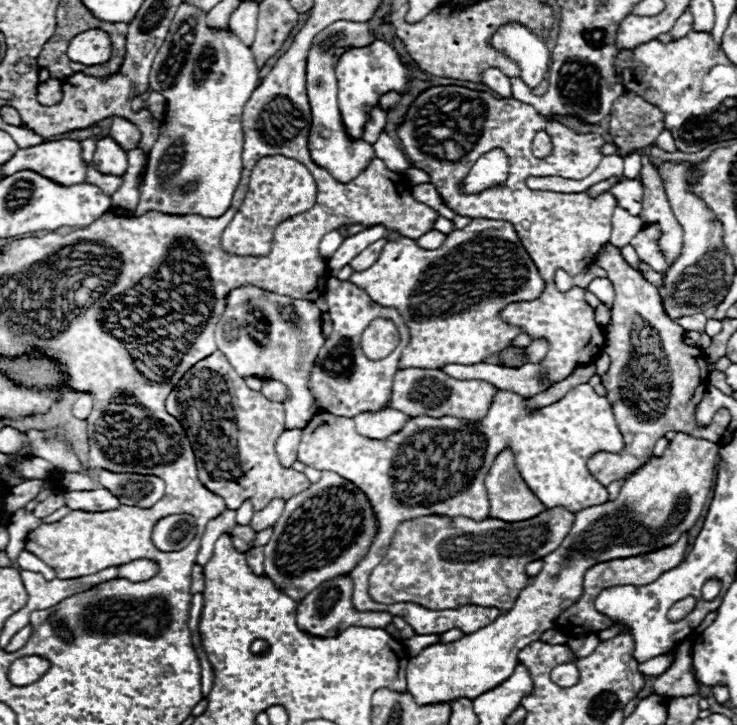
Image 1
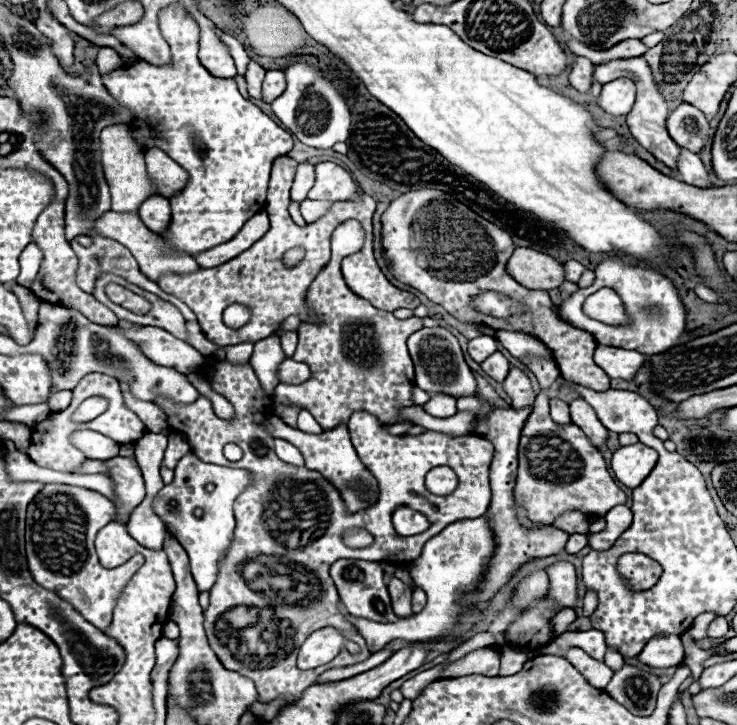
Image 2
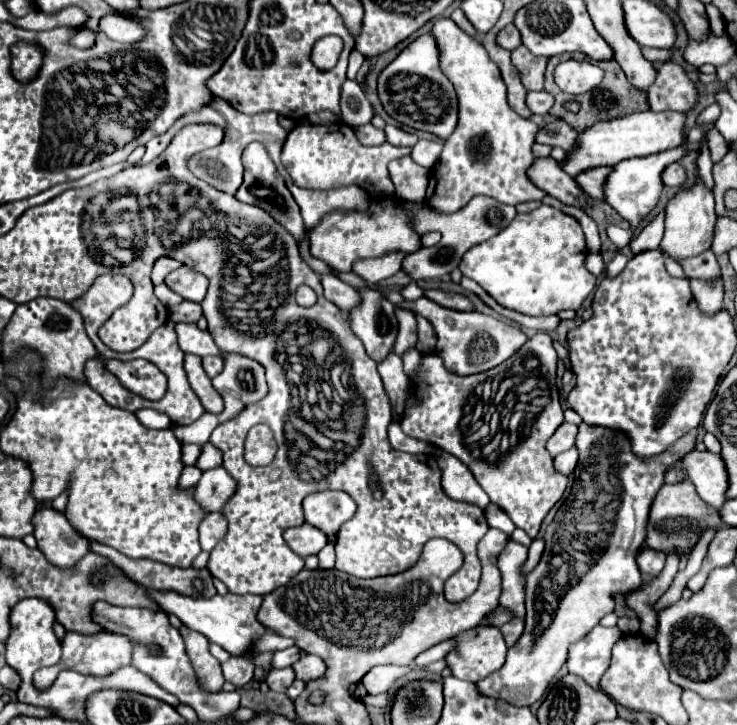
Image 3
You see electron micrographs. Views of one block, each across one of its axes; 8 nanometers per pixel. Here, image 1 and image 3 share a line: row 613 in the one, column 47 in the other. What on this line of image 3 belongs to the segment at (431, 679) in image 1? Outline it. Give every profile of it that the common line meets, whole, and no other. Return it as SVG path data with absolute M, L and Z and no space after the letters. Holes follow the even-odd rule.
M48 504L38 508L32 524L38 548L52 566L74 568L74 564L90 552L88 540L68 524L62 512L56 512Z

